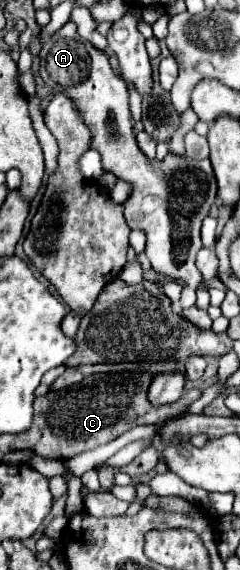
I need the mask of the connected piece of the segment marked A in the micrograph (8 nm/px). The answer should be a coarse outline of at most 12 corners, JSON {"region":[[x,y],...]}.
{"region":[[72,21],[42,41],[40,77],[66,93],[152,269],[185,309],[216,199],[208,159],[148,159],[126,83]]}

